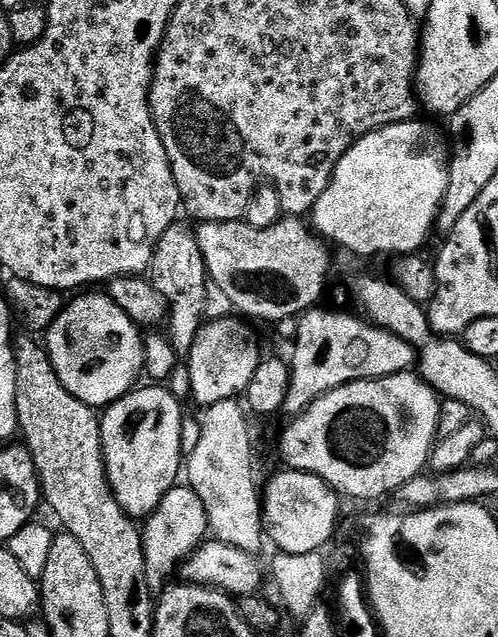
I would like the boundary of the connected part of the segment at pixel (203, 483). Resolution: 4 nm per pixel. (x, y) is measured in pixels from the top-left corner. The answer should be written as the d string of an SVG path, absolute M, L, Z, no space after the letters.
M236 400L209 406L203 414L196 447L192 455L190 450L186 458L187 485L202 500L208 517L208 528L215 541L230 544L247 554L259 555L260 545L266 542L266 527L262 486L256 483L256 454L252 451L249 415Z

